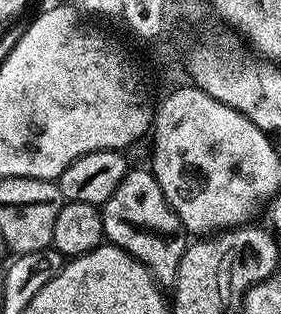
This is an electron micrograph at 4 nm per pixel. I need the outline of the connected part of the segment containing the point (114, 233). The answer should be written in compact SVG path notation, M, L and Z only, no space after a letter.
M130 168L123 183L115 187L115 195L111 195L111 199L107 199L105 204L100 206L100 211L104 240L108 244L118 245L146 266L158 286L172 286L181 257L187 248L187 234L167 203L152 172L148 168Z

